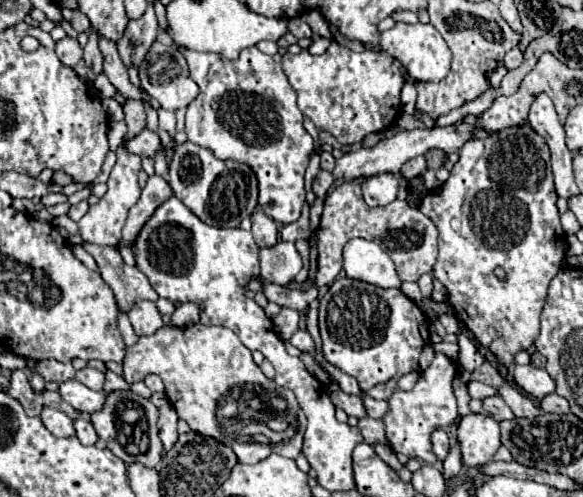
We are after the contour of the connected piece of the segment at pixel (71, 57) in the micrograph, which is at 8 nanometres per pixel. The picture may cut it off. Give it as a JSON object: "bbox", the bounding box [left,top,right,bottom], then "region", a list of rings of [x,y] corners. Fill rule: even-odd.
{"bbox":[56,37,82,67],"region":[[[64,37],[62,41],[56,43],[56,55],[66,67],[76,67],[76,63],[82,59],[82,47],[76,39]]]}

